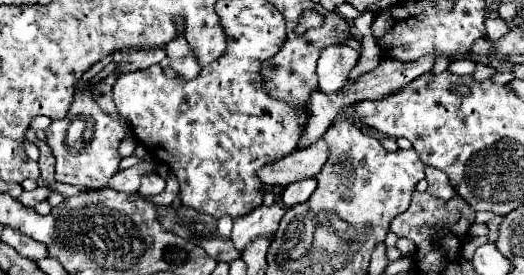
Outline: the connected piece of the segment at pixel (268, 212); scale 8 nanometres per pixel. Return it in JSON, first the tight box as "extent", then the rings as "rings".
{"extent":[231,204,285,252],"rings":[[[273,204],[273,206],[259,206],[251,214],[235,218],[233,234],[231,234],[233,246],[241,252],[245,250],[245,246],[249,246],[249,242],[253,242],[259,236],[273,240],[273,234],[283,214],[285,214],[285,208],[279,204]]]}

